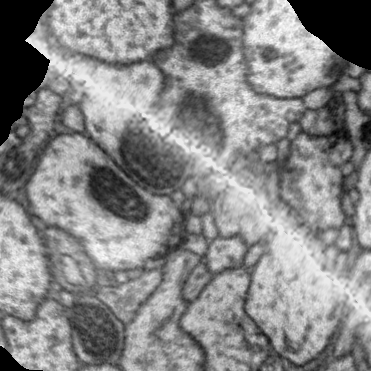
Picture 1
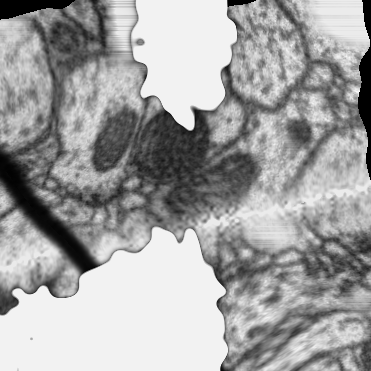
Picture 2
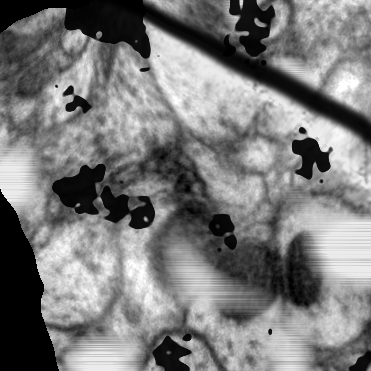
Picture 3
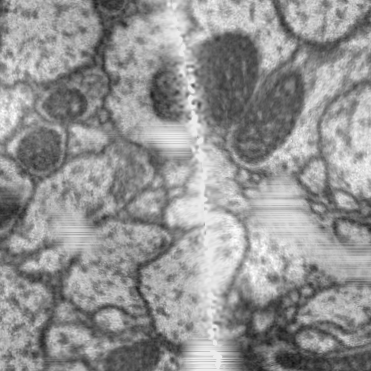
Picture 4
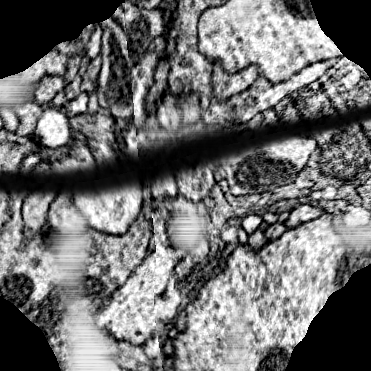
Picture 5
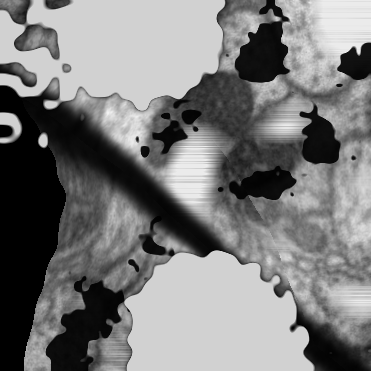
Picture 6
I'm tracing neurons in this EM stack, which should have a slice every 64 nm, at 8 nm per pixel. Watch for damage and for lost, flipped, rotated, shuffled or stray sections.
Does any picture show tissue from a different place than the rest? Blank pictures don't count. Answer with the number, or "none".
5

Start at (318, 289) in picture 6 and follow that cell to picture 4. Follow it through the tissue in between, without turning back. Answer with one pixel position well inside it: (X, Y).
(358, 236)

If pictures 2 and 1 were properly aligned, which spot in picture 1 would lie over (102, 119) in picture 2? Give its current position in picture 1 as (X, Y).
(83, 186)

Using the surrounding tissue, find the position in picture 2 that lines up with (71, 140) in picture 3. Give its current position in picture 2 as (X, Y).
(348, 296)

